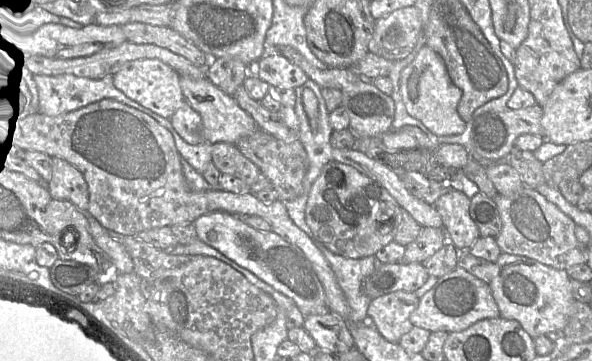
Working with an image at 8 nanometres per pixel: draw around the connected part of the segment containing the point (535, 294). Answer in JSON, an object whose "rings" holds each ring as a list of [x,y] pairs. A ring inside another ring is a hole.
{"rings":[[[502,252],[496,261],[496,275],[490,282],[492,295],[498,305],[500,317],[517,320],[533,338],[561,331],[571,316],[571,306],[575,301],[571,290],[571,278],[564,269],[556,269],[534,259]]]}

